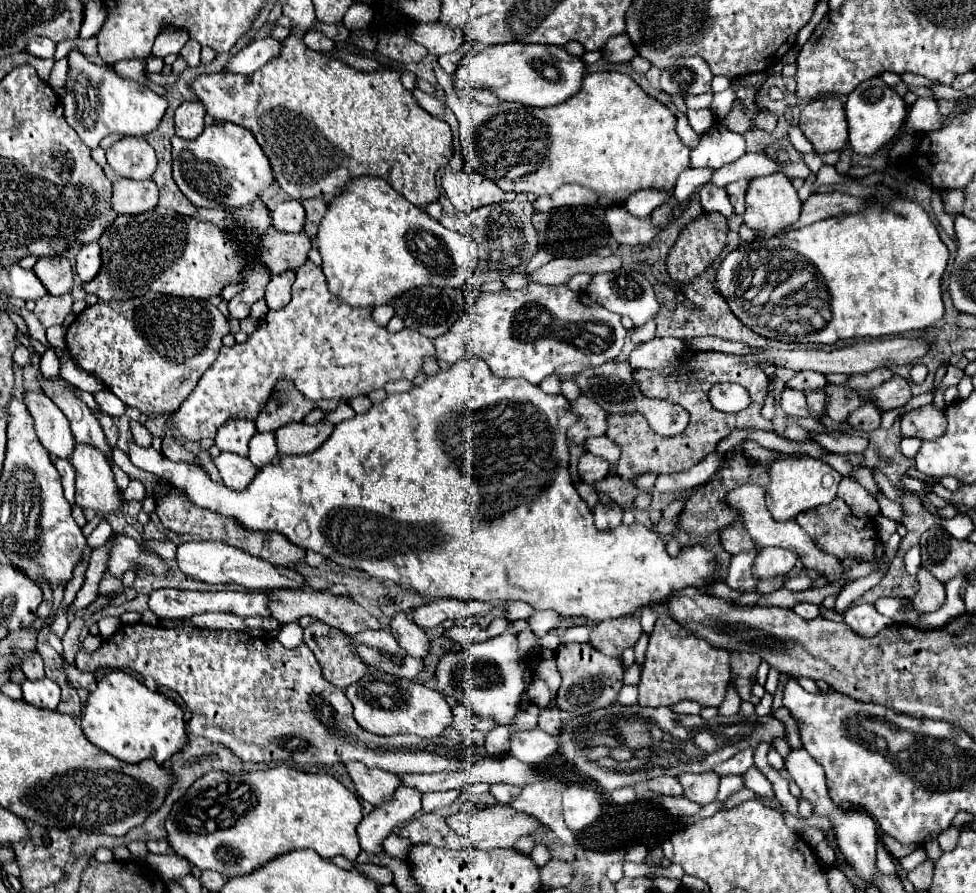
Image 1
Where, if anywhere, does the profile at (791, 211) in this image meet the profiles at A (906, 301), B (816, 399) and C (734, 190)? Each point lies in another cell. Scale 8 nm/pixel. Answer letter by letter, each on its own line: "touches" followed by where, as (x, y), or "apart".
A: touches (777, 236)
B: apart
C: touches (744, 197)

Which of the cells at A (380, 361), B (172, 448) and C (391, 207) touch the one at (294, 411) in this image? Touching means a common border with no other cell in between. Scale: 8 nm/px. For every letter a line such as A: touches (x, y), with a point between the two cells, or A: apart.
A: touches (273, 391)
B: apart
C: apart

